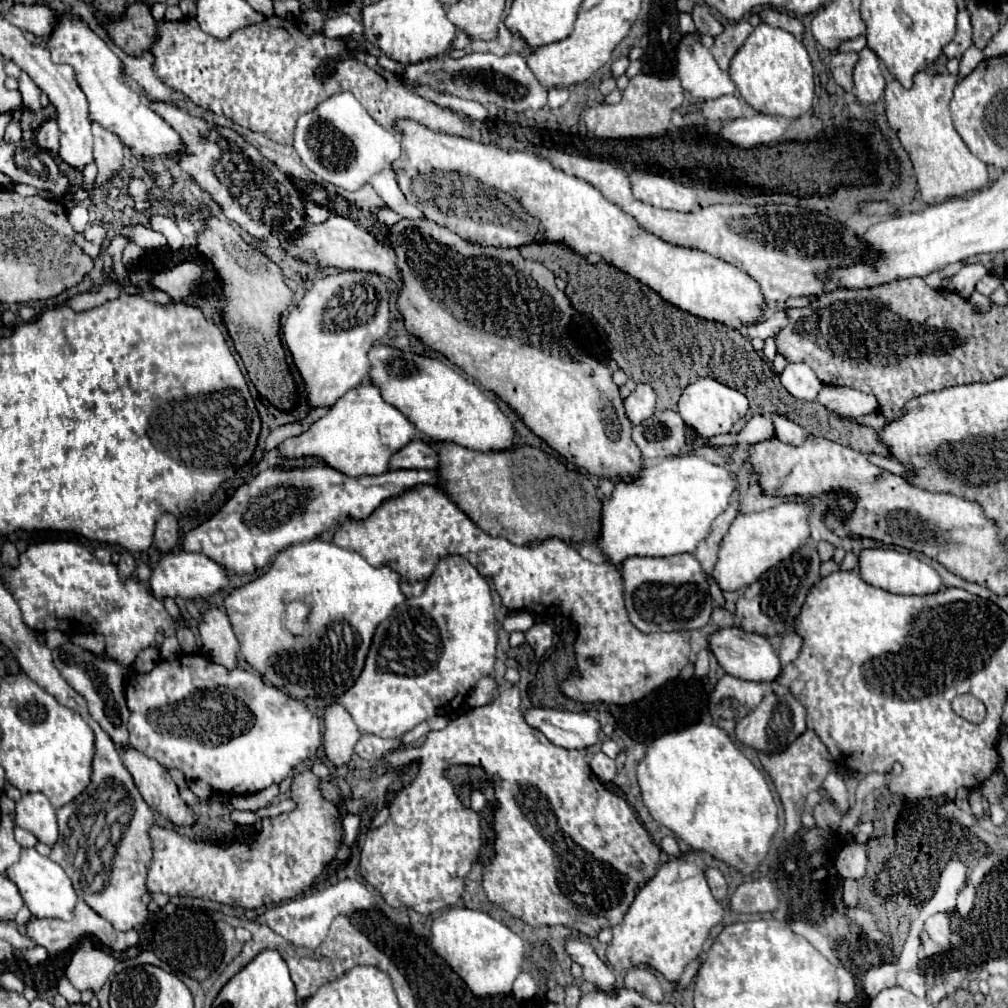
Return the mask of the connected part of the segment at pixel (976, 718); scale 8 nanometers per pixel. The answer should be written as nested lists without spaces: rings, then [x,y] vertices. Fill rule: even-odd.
[[[960,695],[960,697],[956,697],[956,699],[954,699],[954,711],[956,711],[960,717],[964,717],[964,719],[968,719],[968,721],[972,721],[972,723],[980,723],[980,721],[984,719],[980,703],[978,703],[974,697],[970,697],[970,695]]]

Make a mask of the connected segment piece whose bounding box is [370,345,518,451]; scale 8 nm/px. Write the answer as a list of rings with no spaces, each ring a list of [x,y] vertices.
[[[376,345],[370,351],[370,363],[372,363],[370,377],[380,387],[384,401],[400,409],[416,425],[416,429],[428,435],[432,441],[450,441],[474,451],[506,451],[508,447],[514,449],[518,445],[516,429],[512,427],[510,419],[500,411],[496,401],[488,399],[478,385],[470,383],[466,377],[456,373],[446,363],[416,353],[404,353],[400,349],[386,345]]]

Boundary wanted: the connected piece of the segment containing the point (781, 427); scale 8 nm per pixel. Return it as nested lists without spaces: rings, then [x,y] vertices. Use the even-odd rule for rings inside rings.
[[[772,415],[772,423],[774,423],[774,429],[776,429],[776,437],[782,443],[788,443],[788,445],[804,443],[806,431],[800,425],[792,423],[790,419],[784,419],[782,415]]]

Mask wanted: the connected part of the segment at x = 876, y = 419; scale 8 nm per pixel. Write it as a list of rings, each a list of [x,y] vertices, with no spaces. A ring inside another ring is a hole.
[[[870,413],[870,415],[858,417],[856,421],[862,423],[862,425],[870,425],[870,427],[874,427],[876,431],[882,431],[882,429],[886,427],[886,423],[888,423],[888,419],[886,419],[882,413]]]

